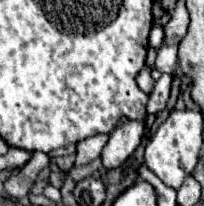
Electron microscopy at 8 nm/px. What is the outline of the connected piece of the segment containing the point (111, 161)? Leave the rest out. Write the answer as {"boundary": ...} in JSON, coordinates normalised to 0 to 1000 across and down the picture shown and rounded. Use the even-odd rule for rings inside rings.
{"boundary":[[[647,583],[608,592],[559,641],[539,641],[539,680],[490,748],[510,816],[559,825],[598,806],[627,777],[627,757],[676,718],[696,660],[706,660],[706,592],[647,592]]]}

